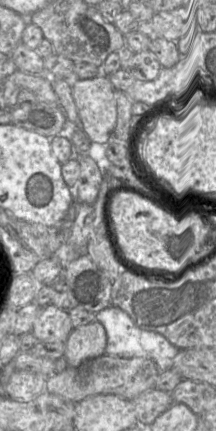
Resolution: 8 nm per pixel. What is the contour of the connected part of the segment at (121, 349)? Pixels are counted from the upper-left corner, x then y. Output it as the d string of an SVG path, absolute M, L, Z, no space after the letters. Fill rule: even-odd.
M113 305L96 313L95 318L103 325L107 334L106 355L124 358L145 357L152 359L160 371L172 368L173 359L180 350L163 335L137 327L125 311Z

